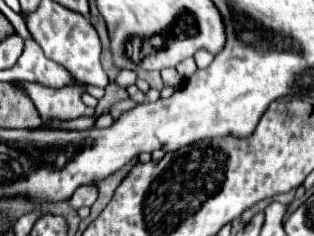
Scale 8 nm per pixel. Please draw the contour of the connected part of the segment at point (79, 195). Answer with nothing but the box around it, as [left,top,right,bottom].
[69,185,99,209]

